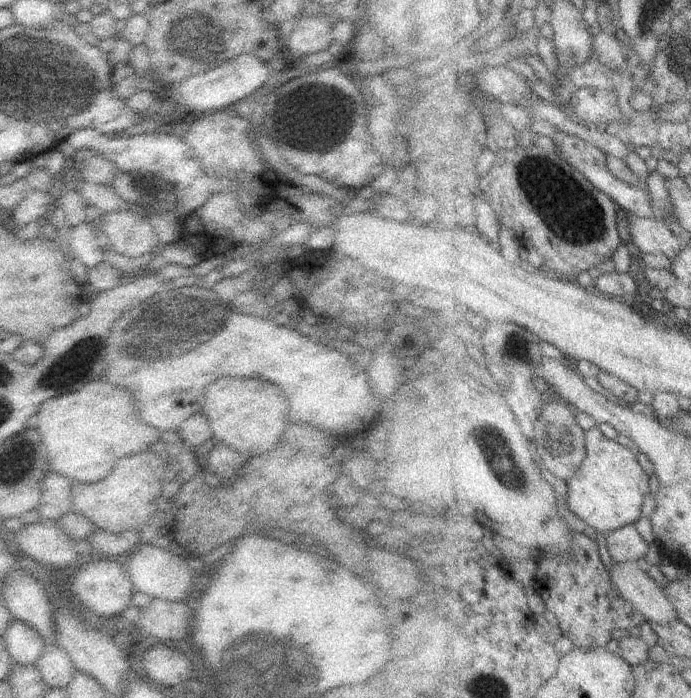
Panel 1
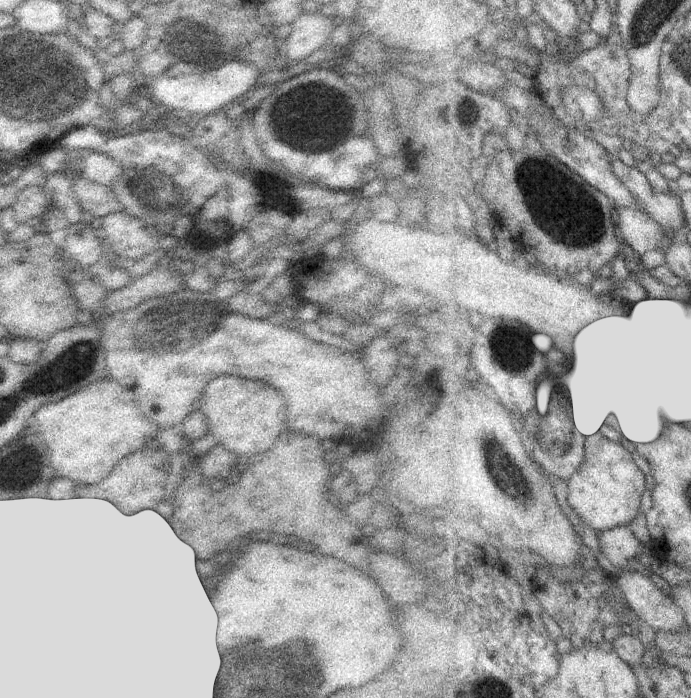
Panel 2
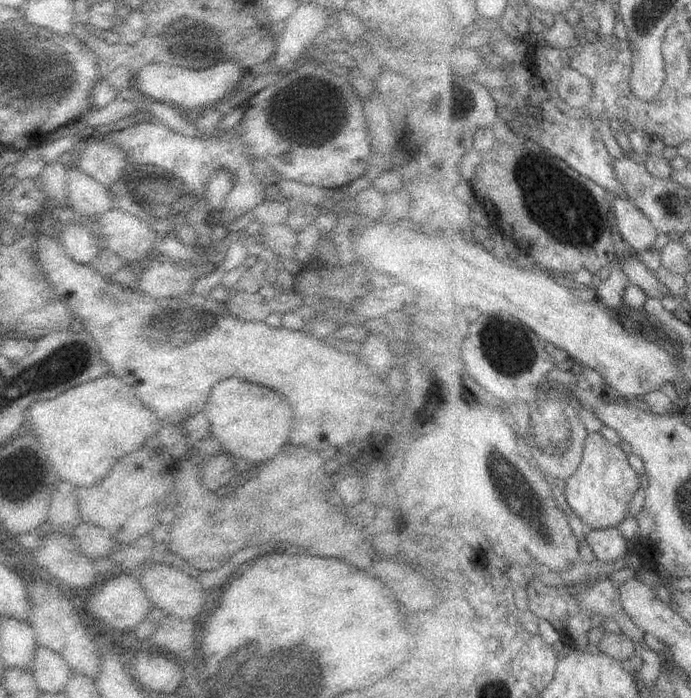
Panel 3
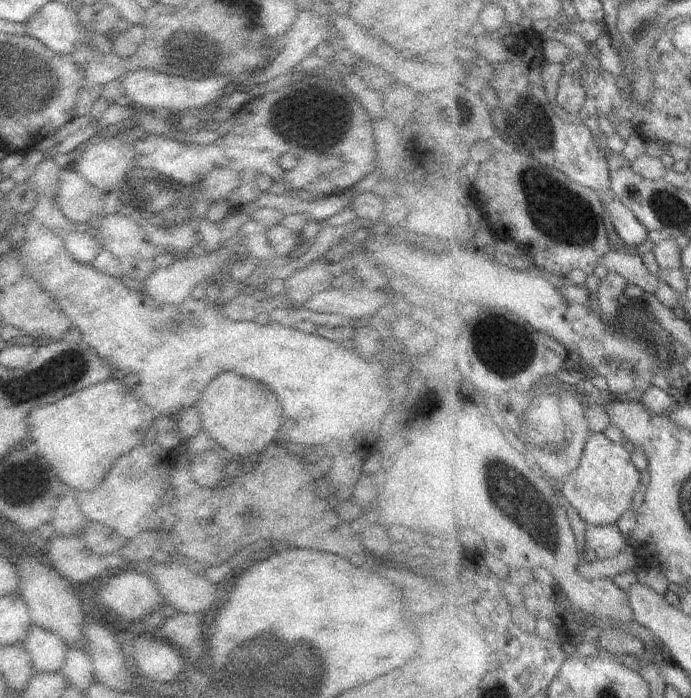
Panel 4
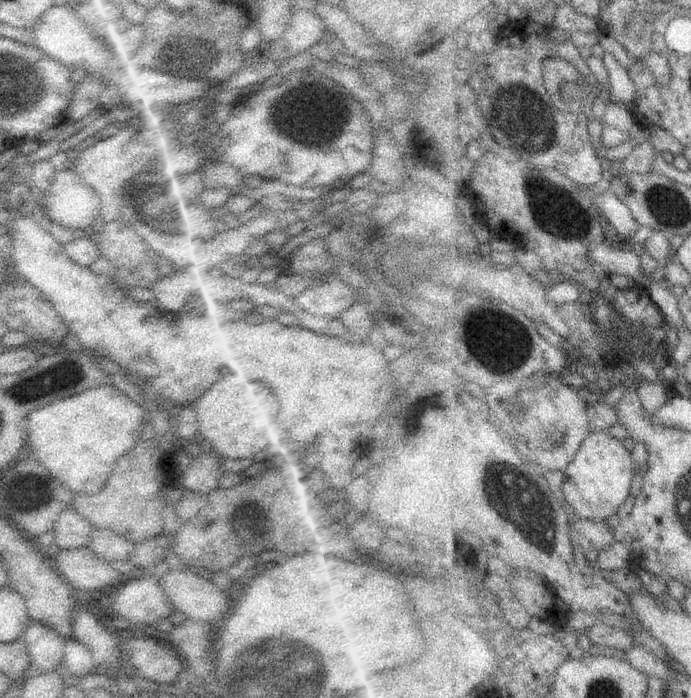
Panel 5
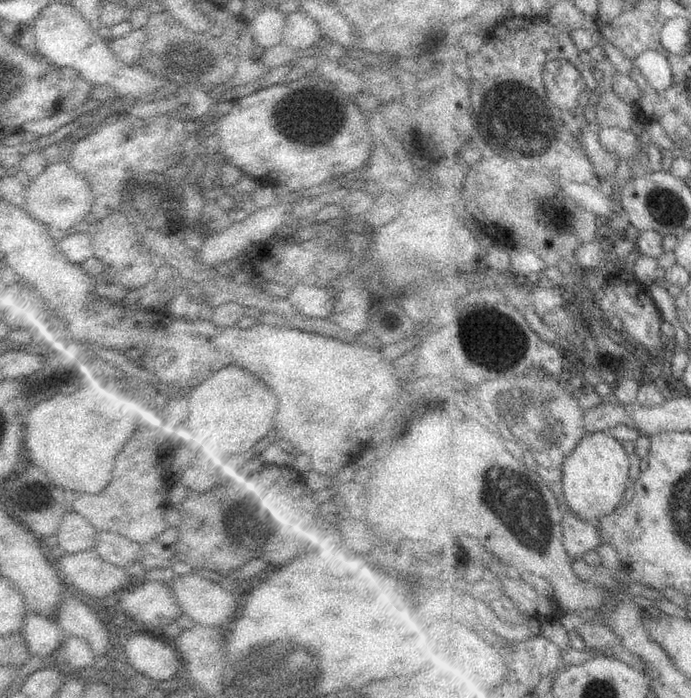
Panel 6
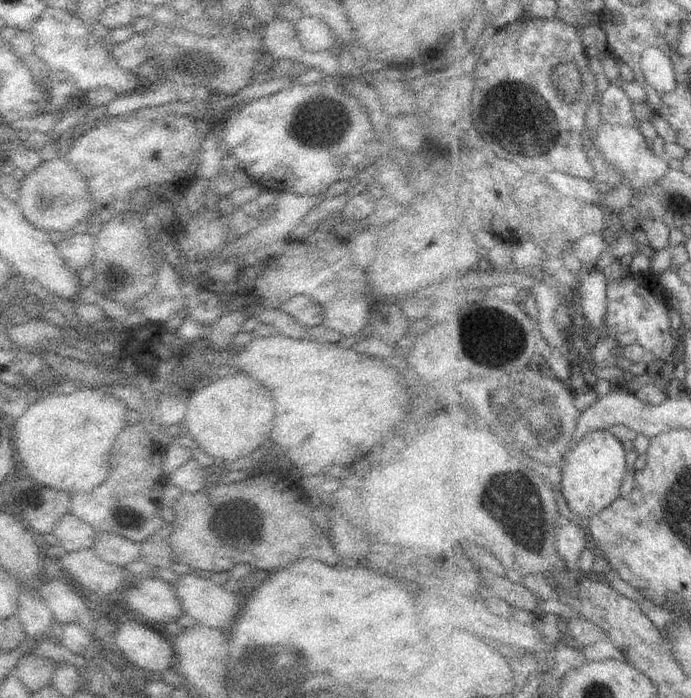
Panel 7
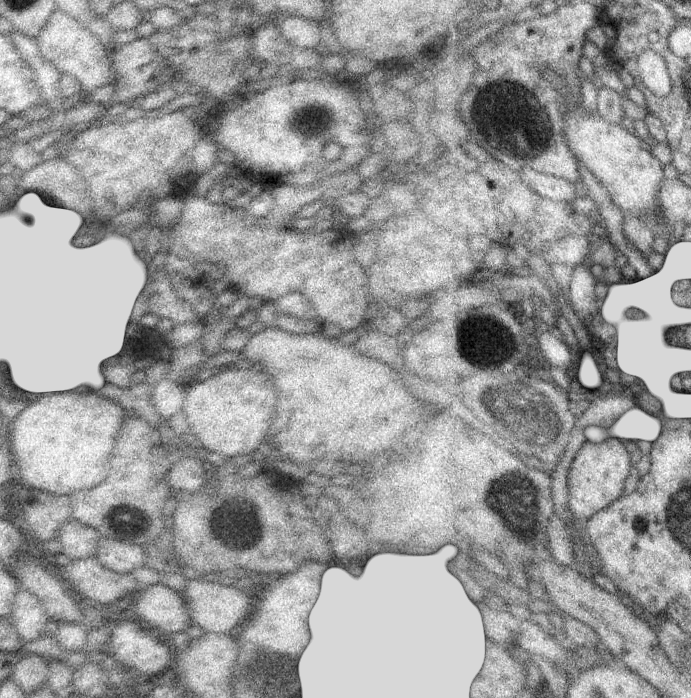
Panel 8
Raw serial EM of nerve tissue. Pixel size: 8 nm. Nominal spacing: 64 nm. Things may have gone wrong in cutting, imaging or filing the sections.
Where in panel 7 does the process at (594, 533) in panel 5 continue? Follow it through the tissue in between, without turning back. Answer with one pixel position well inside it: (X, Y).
(571, 542)

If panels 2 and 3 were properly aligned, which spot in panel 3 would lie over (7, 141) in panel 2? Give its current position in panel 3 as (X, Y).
(8, 134)

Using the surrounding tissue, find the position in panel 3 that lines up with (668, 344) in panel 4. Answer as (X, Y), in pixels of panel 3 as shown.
(668, 346)

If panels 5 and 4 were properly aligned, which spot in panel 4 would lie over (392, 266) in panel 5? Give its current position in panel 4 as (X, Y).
(393, 269)

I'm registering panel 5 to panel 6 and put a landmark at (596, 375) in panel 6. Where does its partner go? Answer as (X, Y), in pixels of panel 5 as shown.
(598, 374)

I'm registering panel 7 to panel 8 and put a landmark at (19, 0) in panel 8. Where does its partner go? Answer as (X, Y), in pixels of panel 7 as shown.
(12, 0)

